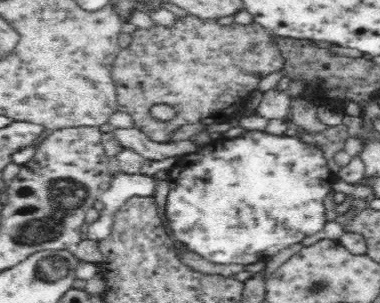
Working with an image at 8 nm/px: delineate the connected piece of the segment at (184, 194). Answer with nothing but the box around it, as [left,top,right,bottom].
[165,130,337,266]

